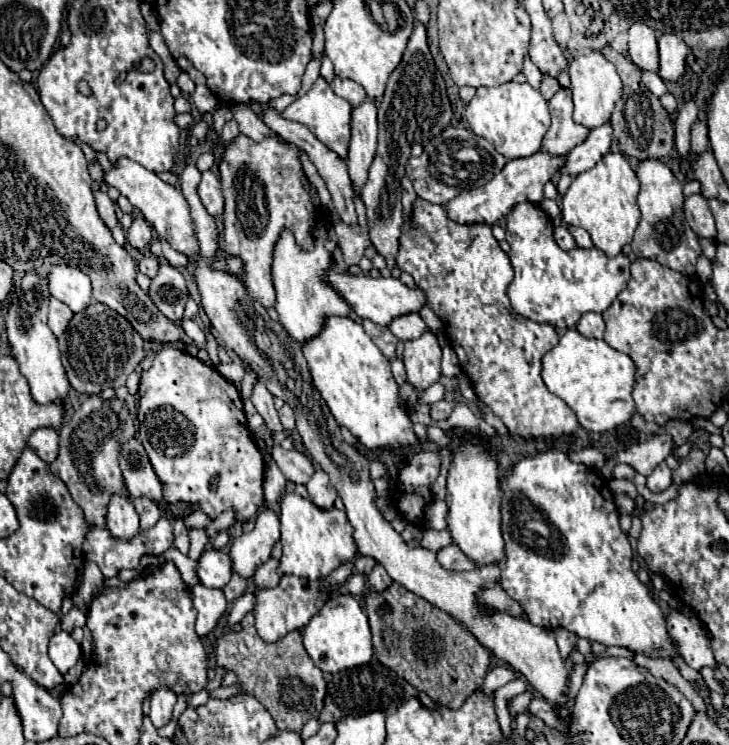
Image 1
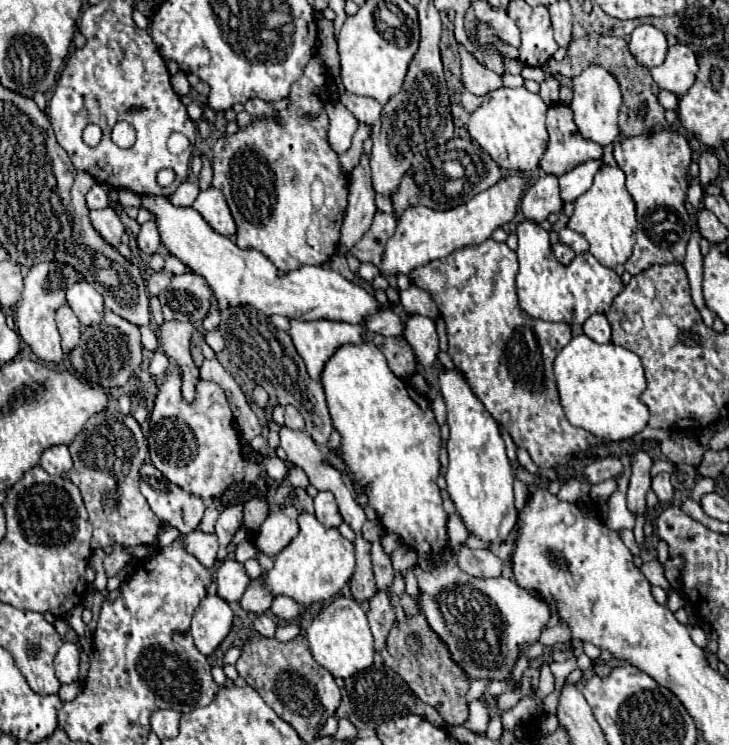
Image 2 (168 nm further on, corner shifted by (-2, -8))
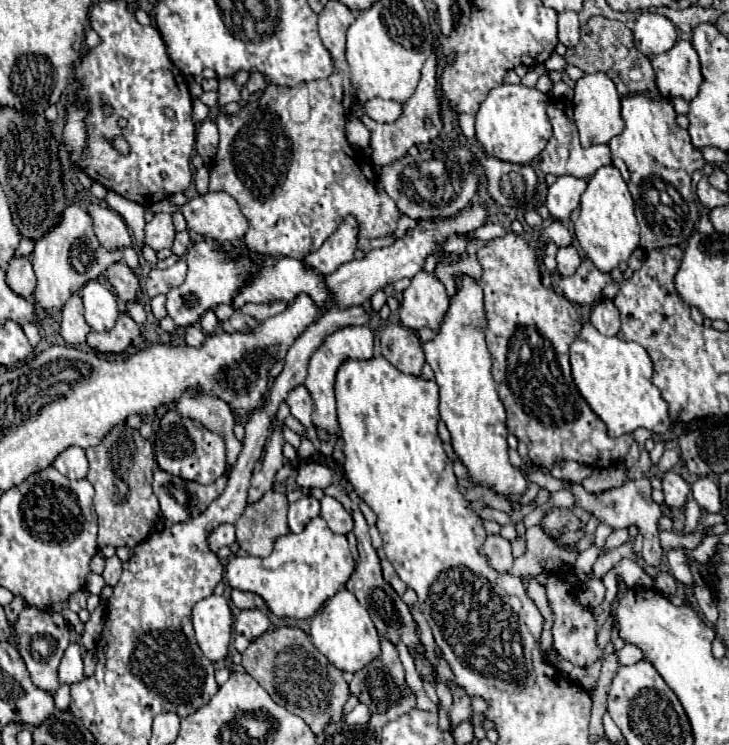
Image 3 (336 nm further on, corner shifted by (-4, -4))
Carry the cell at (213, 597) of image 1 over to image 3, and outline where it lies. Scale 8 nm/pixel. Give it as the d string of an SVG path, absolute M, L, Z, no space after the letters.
M211 595L193 607L193 627L197 643L209 661L221 661L231 641L233 613L225 597Z

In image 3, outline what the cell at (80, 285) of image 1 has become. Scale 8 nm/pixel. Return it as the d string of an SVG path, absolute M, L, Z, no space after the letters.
M89 281L81 289L81 297L85 303L85 321L89 323L89 327L99 333L113 329L119 315L115 293L103 287L99 281Z

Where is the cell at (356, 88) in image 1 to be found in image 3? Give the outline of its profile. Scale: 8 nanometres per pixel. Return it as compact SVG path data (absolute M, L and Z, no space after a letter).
M371 99L365 103L365 111L371 119L379 123L391 123L397 121L403 113L403 105L397 101L385 101L385 99Z

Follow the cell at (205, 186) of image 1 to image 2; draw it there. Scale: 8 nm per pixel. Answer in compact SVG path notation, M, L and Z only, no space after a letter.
M209 187L199 193L199 197L193 203L193 209L201 213L201 217L221 235L231 237L235 235L235 221L229 213L229 207L225 203L223 193L217 187Z

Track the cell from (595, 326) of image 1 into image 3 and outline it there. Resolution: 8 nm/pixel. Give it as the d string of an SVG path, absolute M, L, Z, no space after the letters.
M601 301L599 305L595 305L593 313L591 313L591 323L593 327L603 333L603 335L617 335L619 331L619 309L613 305L613 301Z

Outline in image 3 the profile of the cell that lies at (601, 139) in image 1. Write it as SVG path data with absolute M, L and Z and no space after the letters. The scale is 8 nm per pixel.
M569 175L557 177L557 181L549 187L547 199L545 199L545 205L551 217L557 221L569 219L571 211L579 207L579 197L585 191L585 187L587 187L585 179L577 179Z

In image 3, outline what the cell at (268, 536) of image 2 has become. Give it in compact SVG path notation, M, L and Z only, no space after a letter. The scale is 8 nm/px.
M303 497L289 505L289 529L301 533L305 525L319 515L319 501L315 497Z

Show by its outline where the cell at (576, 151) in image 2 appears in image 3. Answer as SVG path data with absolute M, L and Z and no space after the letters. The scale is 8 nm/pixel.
M551 101L547 105L547 115L549 115L549 121L553 125L553 135L551 135L547 147L539 155L539 169L543 173L553 173L557 177L561 177L561 175L573 175L573 177L589 179L599 167L611 165L609 145L593 145L589 149L581 147L579 135L577 135L577 125L573 121L573 107L571 105Z

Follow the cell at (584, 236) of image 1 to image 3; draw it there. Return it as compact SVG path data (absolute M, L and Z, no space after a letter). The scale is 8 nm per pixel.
M551 221L547 227L543 227L539 239L541 239L541 241L549 239L549 241L551 241L553 245L557 245L557 247L567 247L567 245L571 245L571 241L573 241L569 229L567 229L561 221Z

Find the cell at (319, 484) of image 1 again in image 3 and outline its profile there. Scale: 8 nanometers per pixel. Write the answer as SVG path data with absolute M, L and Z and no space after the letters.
M327 495L323 497L323 501L321 501L321 517L339 535L347 535L353 529L353 517L333 497L327 497Z

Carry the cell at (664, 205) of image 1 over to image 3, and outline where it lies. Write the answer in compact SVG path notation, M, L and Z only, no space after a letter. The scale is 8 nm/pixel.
M635 93L621 99L625 129L613 137L609 147L613 165L621 171L633 201L635 215L641 227L641 249L653 251L669 245L683 245L699 221L699 209L691 191L691 175L705 165L703 155L691 145L687 129L681 129L675 119L673 103L661 95L649 97Z

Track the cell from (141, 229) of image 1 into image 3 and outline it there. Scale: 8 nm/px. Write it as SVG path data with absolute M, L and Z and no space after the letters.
M157 213L151 219L151 223L147 223L145 227L145 243L155 251L163 247L171 247L173 237L175 237L175 227L173 227L171 213Z

